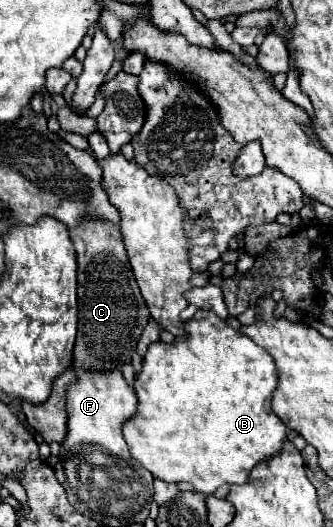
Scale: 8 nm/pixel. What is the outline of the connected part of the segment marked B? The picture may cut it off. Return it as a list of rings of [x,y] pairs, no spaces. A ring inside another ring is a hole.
[[[199,309],[191,321],[183,323],[185,335],[173,343],[155,341],[149,345],[143,367],[135,375],[137,411],[127,419],[123,437],[137,459],[153,477],[167,483],[191,483],[199,493],[213,495],[221,485],[245,483],[251,469],[283,447],[289,429],[271,411],[271,395],[277,385],[275,361],[249,337],[231,329],[213,311]]]

